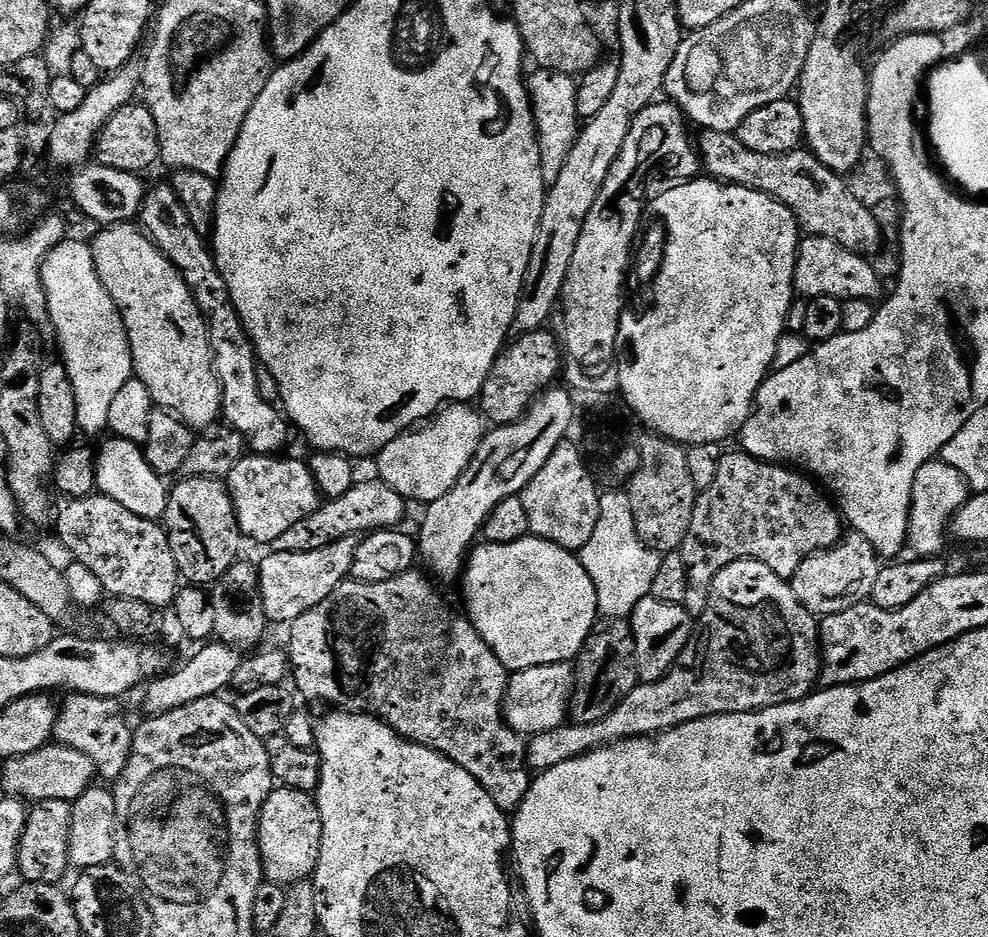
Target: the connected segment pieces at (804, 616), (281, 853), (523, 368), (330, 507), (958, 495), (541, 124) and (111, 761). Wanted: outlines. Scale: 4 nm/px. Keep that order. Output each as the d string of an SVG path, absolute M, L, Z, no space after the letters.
M736 560L730 566L726 566L714 578L712 589L708 595L708 605L701 616L698 617L698 623L694 628L692 640L682 650L682 654L676 659L676 664L668 673L663 676L656 684L637 684L636 689L630 693L625 700L621 700L617 708L606 717L602 722L593 724L574 724L565 722L559 724L554 730L546 730L542 734L531 737L527 741L528 745L528 767L533 773L539 774L558 766L561 762L570 762L570 758L584 756L587 752L593 752L594 749L603 745L613 743L618 740L627 740L629 738L639 738L642 736L657 737L661 732L669 732L672 728L682 726L686 722L694 722L698 718L707 716L717 716L718 714L738 714L739 712L757 712L770 706L782 706L790 702L805 700L807 696L817 691L820 684L820 669L822 667L822 653L820 651L820 625L817 617L812 615L802 602L798 602L798 594L794 594L791 583L785 577L774 574L770 566L766 566L757 560Z
M277 787L258 808L260 863L273 884L291 886L307 881L320 861L322 818L315 799L307 792Z
M548 330L517 335L496 360L496 365L490 370L488 380L480 392L478 404L483 415L496 426L512 424L524 416L555 385L552 383L560 372L560 352L562 356L561 341L559 344Z
M361 479L347 494L342 494L342 498L324 500L320 508L314 510L314 514L309 514L308 517L302 518L302 522L290 526L290 530L286 530L276 539L274 548L278 552L322 550L322 546L336 544L347 536L359 537L369 532L381 532L384 528L399 529L403 525L400 523L404 520L404 507L404 497L399 496L383 480Z
M939 458L926 462L914 478L912 491L912 522L910 525L910 548L920 558L936 558L944 548L944 539L949 539L952 517L970 499L970 489L964 475L954 466Z
M553 68L535 69L536 73L527 77L528 95L532 102L532 113L536 118L536 137L540 143L542 158L542 178L545 185L558 182L558 174L562 174L562 166L566 166L566 158L570 158L570 150L574 150L574 142L580 137L582 121L578 114L580 90L577 77L567 76L565 72L556 72Z
M65 695L56 714L55 739L74 750L82 750L94 762L99 779L115 782L126 770L132 753L133 725L128 725L119 699L111 696Z

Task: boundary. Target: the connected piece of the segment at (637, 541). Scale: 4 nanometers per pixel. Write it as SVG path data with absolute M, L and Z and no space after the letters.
M605 491L600 497L598 526L590 542L581 548L579 553L586 574L594 582L598 598L598 613L605 621L628 620L634 606L642 598L651 596L654 586L654 574L658 574L661 553L647 548L634 526L634 514L630 510L630 498L627 491Z

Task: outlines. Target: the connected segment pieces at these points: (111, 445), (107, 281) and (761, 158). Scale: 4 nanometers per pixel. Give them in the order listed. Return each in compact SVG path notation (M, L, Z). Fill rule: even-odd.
M112 436L99 448L96 461L97 491L125 506L132 514L138 514L144 520L163 519L169 493L165 484L165 479L150 467L141 445Z
M135 223L104 226L99 231L96 240L91 241L94 266L98 270L98 278L102 278L102 286L106 286L124 319L132 347L135 379L146 382L146 390L150 390L152 403L157 409L179 416L193 430L211 429L208 427L216 419L221 419L224 399L212 357L208 321L196 305L190 286L170 262L170 258L166 258L166 254L162 254L162 250L158 250L154 241Z
M703 129L698 136L698 151L702 168L711 179L721 184L737 184L743 188L753 188L786 206L790 214L794 214L796 224L801 233L809 236L821 236L838 242L846 250L856 252L859 256L867 257L868 252L876 252L880 248L880 224L876 221L877 213L867 208L854 198L853 192L847 189L846 179L841 173L830 170L818 162L818 158L807 150L783 152L782 154L754 154L754 150L746 150L735 132Z

